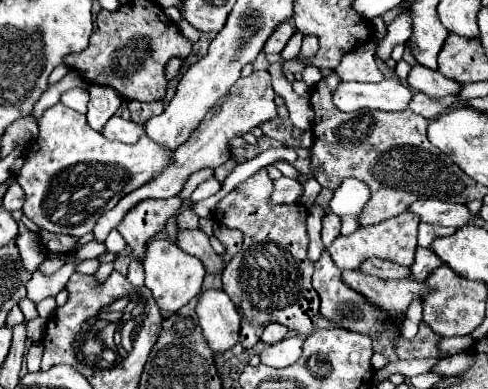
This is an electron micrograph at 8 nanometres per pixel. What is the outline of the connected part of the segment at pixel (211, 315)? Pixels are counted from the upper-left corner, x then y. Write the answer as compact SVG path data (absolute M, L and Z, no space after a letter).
M205 289L197 301L197 317L213 351L229 351L237 343L239 313L223 289Z

